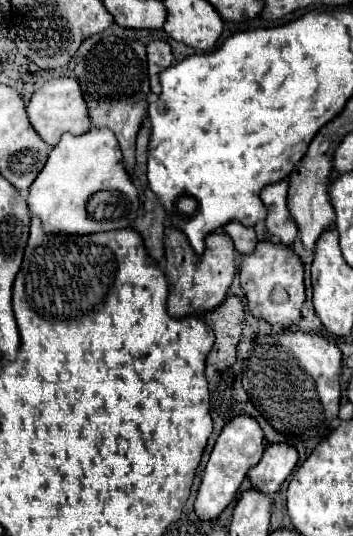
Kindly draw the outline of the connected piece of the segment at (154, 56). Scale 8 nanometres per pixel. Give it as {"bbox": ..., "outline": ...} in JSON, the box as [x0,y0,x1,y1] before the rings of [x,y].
{"bbox":[147,42,173,94],"outline":[[[151,42],[147,46],[147,68],[149,68],[149,84],[151,84],[151,92],[159,94],[161,86],[159,86],[159,74],[161,70],[165,70],[167,66],[171,66],[173,62],[173,54],[167,42]]]}

